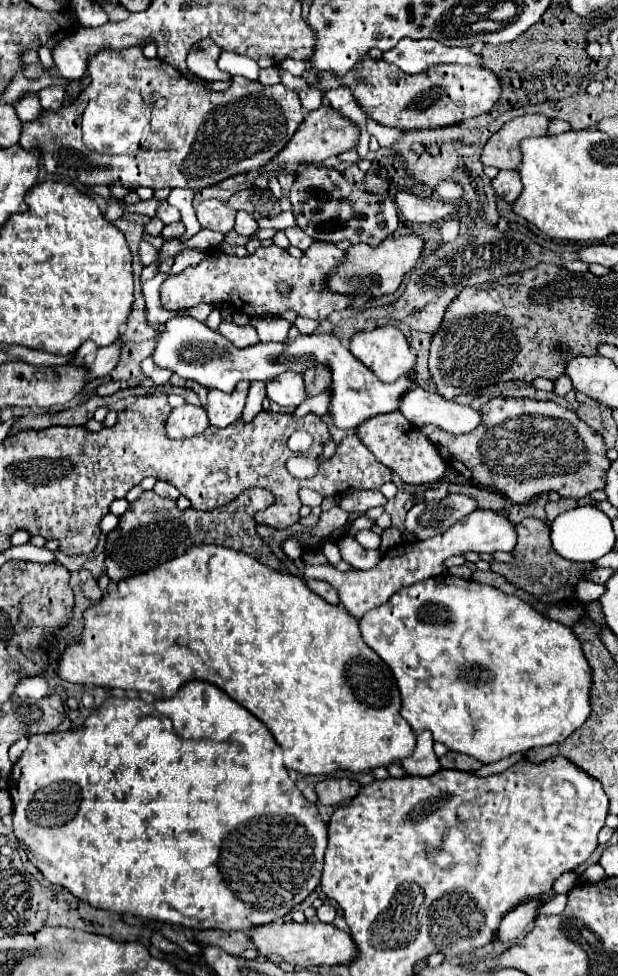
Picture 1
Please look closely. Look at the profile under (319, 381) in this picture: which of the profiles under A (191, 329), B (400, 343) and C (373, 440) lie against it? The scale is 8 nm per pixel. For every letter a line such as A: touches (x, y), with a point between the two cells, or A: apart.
A: touches (327, 370)
B: apart
C: apart

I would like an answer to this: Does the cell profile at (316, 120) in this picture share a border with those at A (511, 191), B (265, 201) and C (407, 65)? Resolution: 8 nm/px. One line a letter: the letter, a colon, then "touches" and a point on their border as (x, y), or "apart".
A: apart
B: apart
C: apart

